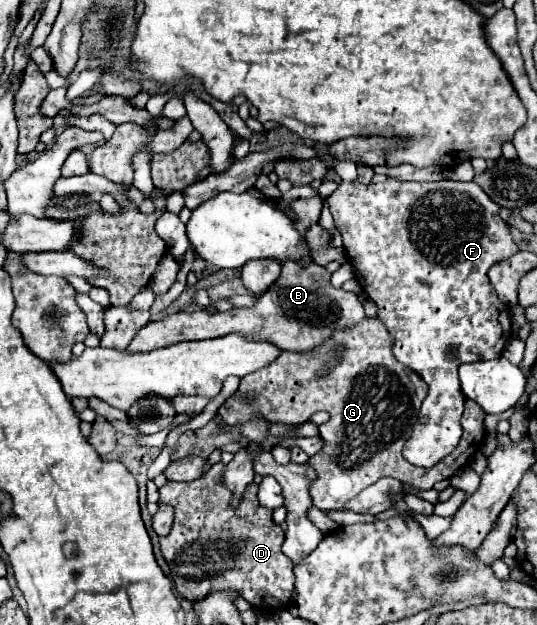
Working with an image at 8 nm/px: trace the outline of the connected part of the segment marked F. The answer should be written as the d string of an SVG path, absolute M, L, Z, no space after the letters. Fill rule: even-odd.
M348 161L334 163L332 171L336 171L342 181L328 197L328 205L342 245L356 271L356 279L376 303L378 319L394 337L396 359L414 369L430 387L402 455L412 465L432 467L452 453L460 439L460 420L466 397L460 389L458 365L500 357L512 337L510 311L496 297L492 283L488 281L488 269L514 255L518 245L512 241L510 227L498 215L500 207L496 207L474 181L458 183L444 179L436 183L406 183L388 179L364 185L356 183L356 165ZM450 349L454 351L454 357L448 357Z

